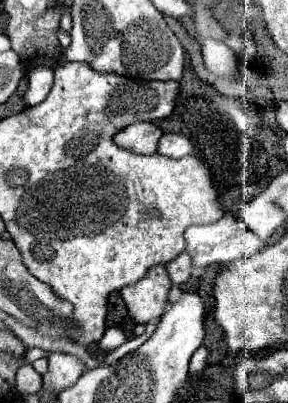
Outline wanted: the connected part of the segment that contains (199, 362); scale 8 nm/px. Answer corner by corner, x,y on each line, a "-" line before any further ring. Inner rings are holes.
204,346
194,352
189,363
190,378
202,376
202,370
206,366
206,356
208,356
208,350

